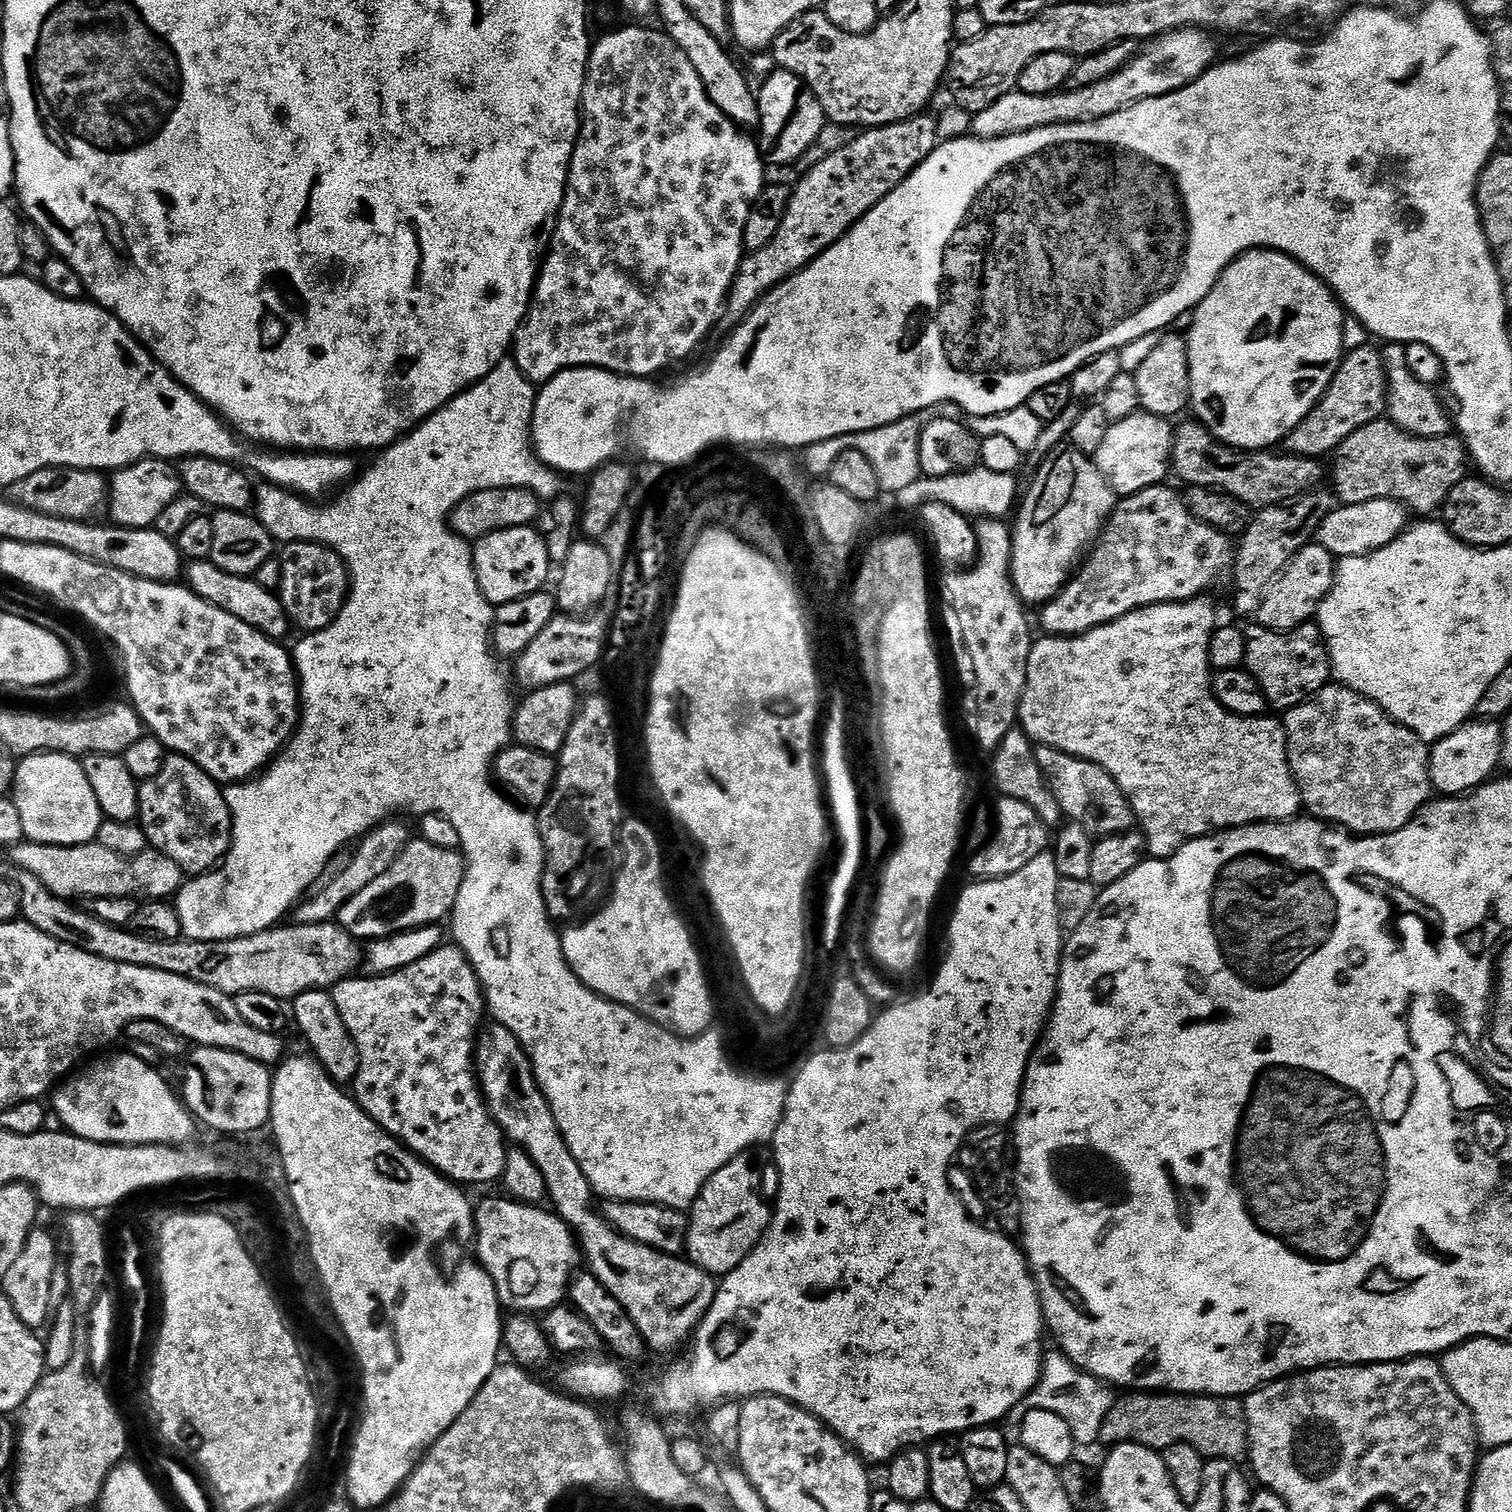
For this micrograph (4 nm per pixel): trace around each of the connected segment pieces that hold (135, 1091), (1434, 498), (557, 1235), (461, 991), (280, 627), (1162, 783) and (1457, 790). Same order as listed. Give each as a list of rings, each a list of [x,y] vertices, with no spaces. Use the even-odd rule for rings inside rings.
[[[108,1056],[105,1060],[96,1058],[87,1065],[85,1072],[77,1071],[69,1075],[55,1089],[51,1097],[54,1116],[61,1120],[63,1127],[74,1136],[81,1136],[99,1144],[167,1144],[188,1146],[196,1136],[197,1121],[188,1111],[183,1099],[172,1093],[172,1088],[159,1076],[153,1065],[142,1062],[138,1057]]]
[[[1381,418],[1362,426],[1362,430],[1354,430],[1346,442],[1334,453],[1336,465],[1330,468],[1330,480],[1336,483],[1334,495],[1341,505],[1370,502],[1378,498],[1396,500],[1405,508],[1416,512],[1432,512],[1443,509],[1446,498],[1458,482],[1469,475],[1470,457],[1468,447],[1459,435],[1449,434],[1442,438],[1418,438],[1414,434],[1404,432],[1398,425],[1387,418]]]
[[[503,1199],[484,1200],[475,1205],[475,1259],[490,1274],[501,1309],[512,1314],[549,1312],[565,1303],[568,1285],[581,1267],[582,1249],[576,1233],[547,1207]]]
[[[441,946],[435,948],[426,958],[418,958],[410,966],[406,966],[397,972],[388,972],[384,976],[365,975],[365,980],[361,978],[349,978],[333,984],[330,991],[334,998],[334,1006],[338,1006],[338,1014],[342,1014],[342,1022],[346,1022],[346,1030],[350,1030],[352,1040],[358,1050],[360,1065],[358,1074],[354,1081],[354,1099],[359,1104],[360,1109],[366,1113],[379,1128],[383,1128],[389,1136],[399,1140],[413,1156],[419,1156],[424,1163],[436,1169],[442,1176],[447,1176],[453,1184],[457,1186],[469,1186],[468,1184],[492,1184],[503,1181],[506,1170],[506,1154],[509,1145],[500,1127],[496,1125],[492,1118],[488,1105],[484,1102],[484,1094],[480,1090],[480,1081],[476,1071],[476,1041],[478,1031],[486,1020],[486,1005],[484,1002],[484,987],[480,985],[478,974],[474,966],[468,961],[468,956],[461,948],[455,946]]]
[[[211,559],[193,560],[186,568],[186,584],[194,594],[218,606],[218,610],[226,610],[226,614],[234,614],[234,618],[242,618],[246,626],[254,626],[254,630],[266,634],[272,640],[283,641],[284,635],[290,631],[288,615],[279,595],[258,586],[258,582],[253,577],[226,574],[226,570],[212,563]]]
[[[1207,595],[1195,596],[1192,600],[1179,600],[1177,604],[1155,604],[1134,610],[1109,624],[1098,626],[1081,636],[1049,636],[1037,639],[1030,650],[1026,686],[1020,699],[1019,727],[1037,745],[1045,744],[1062,750],[1071,756],[1094,762],[1118,782],[1122,794],[1130,802],[1136,816],[1136,824],[1148,837],[1148,856],[1164,860],[1179,848],[1200,836],[1230,828],[1241,828],[1244,824],[1261,822],[1283,822],[1293,819],[1301,811],[1300,787],[1292,777],[1292,767],[1288,761],[1288,736],[1284,733],[1279,719],[1271,720],[1271,715],[1235,716],[1227,712],[1216,700],[1212,692],[1214,669],[1208,662],[1208,651],[1212,634],[1218,627],[1216,608],[1208,601]]]
[[[1473,718],[1446,738],[1431,745],[1428,753],[1428,769],[1433,789],[1444,796],[1462,796],[1487,784],[1493,779],[1492,772],[1502,764],[1504,733],[1501,725],[1494,720]]]

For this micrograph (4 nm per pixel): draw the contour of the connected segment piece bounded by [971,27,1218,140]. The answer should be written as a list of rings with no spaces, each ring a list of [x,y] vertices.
[[[1201,27],[1175,28],[1147,41],[1125,68],[1110,78],[1102,78],[1102,82],[1094,82],[1094,86],[1069,87],[1045,96],[1028,96],[1019,90],[1007,92],[998,98],[998,102],[994,102],[994,106],[973,115],[971,135],[982,140],[993,140],[996,136],[1013,136],[1018,132],[1028,132],[1031,128],[1044,128],[1047,124],[1079,124],[1081,120],[1097,120],[1099,116],[1121,112],[1131,104],[1176,92],[1193,84],[1217,63],[1216,44],[1212,36],[1211,31]]]

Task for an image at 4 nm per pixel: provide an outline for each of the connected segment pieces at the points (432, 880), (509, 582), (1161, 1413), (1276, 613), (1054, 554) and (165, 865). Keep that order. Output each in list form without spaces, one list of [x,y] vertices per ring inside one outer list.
[[[413,838],[386,874],[381,874],[342,906],[338,923],[361,942],[385,940],[396,932],[439,925],[439,920],[443,916],[445,919],[456,905],[458,890],[462,890],[464,865],[459,851],[442,850],[442,846],[430,846],[430,842]]]
[[[535,527],[503,528],[486,534],[472,544],[472,561],[476,571],[476,584],[484,597],[494,606],[526,598],[541,591],[548,580],[548,568],[553,562],[546,554],[546,542]]]
[[[1132,1390],[1115,1401],[1102,1422],[1099,1443],[1141,1444],[1147,1448],[1163,1450],[1175,1444],[1189,1444],[1208,1460],[1243,1461],[1248,1455],[1248,1423],[1244,1413],[1243,1399],[1234,1396],[1190,1396],[1178,1392],[1157,1392],[1155,1390]]]
[[[1315,542],[1302,546],[1302,550],[1290,558],[1288,565],[1266,590],[1256,611],[1255,623],[1271,632],[1289,632],[1299,624],[1309,623],[1334,586],[1337,563],[1337,557],[1332,556],[1326,546]]]
[[[1071,446],[1050,453],[1033,476],[1012,528],[1012,585],[1025,605],[1043,606],[1073,579],[1076,563],[1099,540],[1118,496],[1095,463]]]
[[[21,842],[11,849],[10,859],[21,872],[29,872],[46,886],[55,896],[75,901],[76,896],[83,898],[147,898],[148,900],[168,900],[175,897],[186,882],[186,873],[166,854],[149,850],[137,856],[114,854],[106,846],[97,844],[33,844]]]

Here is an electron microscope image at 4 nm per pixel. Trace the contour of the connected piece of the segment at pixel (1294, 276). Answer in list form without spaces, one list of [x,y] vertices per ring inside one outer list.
[[[1253,248],[1250,252],[1243,252],[1237,260],[1232,260],[1223,274],[1214,282],[1210,294],[1202,298],[1202,302],[1191,313],[1192,325],[1186,331],[1188,341],[1188,365],[1190,366],[1190,386],[1192,395],[1190,397],[1191,411],[1196,411],[1195,419],[1203,424],[1208,432],[1216,440],[1228,444],[1232,448],[1245,450],[1268,450],[1279,445],[1284,437],[1289,436],[1310,414],[1310,410],[1324,396],[1324,391],[1330,386],[1334,378],[1336,368],[1344,358],[1343,346],[1343,322],[1346,317],[1345,309],[1337,300],[1332,289],[1319,280],[1309,268],[1304,268],[1297,260],[1285,254],[1285,252],[1274,252],[1270,248]]]

